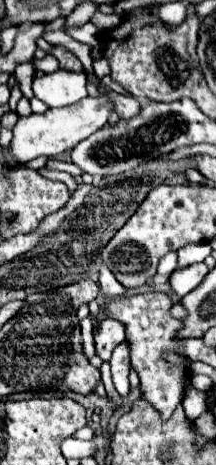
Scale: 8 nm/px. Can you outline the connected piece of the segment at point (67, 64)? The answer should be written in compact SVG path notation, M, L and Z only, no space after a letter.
M53 45L51 55L61 63L61 69L67 69L67 71L79 71L79 73L83 71L83 73L85 73L81 61L79 61L69 49L65 49L65 47L61 47L61 45Z

